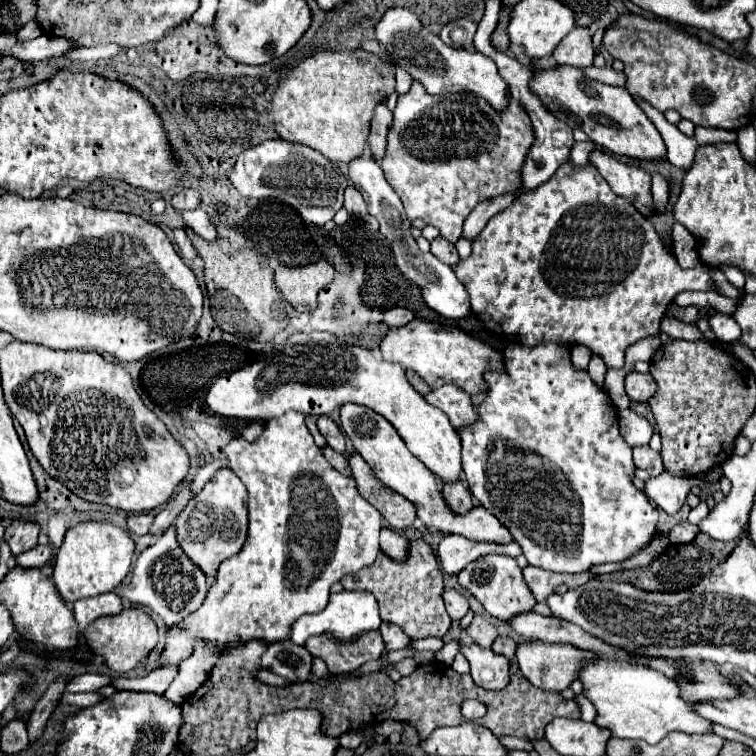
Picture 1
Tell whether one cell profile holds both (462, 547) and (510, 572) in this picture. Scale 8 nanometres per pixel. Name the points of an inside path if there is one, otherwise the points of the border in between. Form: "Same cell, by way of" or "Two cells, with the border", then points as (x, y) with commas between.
Two cells, with the border (458, 576), (461, 570), (467, 567), (467, 564), (474, 562), (481, 556), (485, 556), (485, 554), (502, 554), (503, 556), (510, 556), (515, 559)

